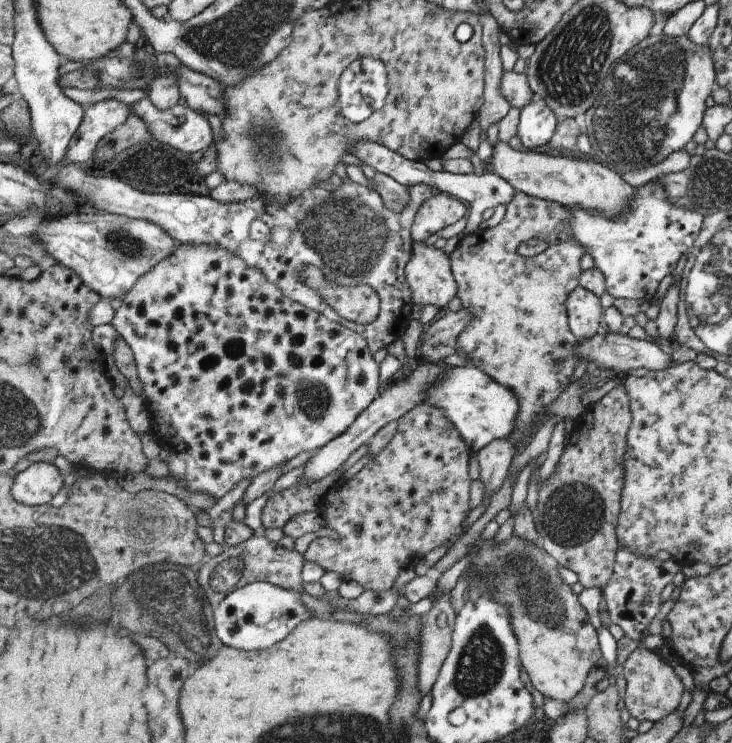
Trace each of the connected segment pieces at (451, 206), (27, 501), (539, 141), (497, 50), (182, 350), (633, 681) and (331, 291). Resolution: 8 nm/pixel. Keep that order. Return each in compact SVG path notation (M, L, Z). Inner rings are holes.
M437 192L425 206L419 210L413 226L413 240L415 244L423 244L427 238L431 238L435 232L453 226L461 218L469 220L471 208L457 200L455 196L449 196L445 192Z
M35 464L21 474L15 474L13 496L25 506L45 506L61 492L65 476L55 464Z
M535 96L533 102L529 102L521 112L521 124L519 124L519 138L525 148L537 152L537 148L547 146L553 130L557 126L557 118L553 112L545 106L543 98Z
M481 14L481 24L485 30L483 44L487 48L487 94L485 94L485 104L483 104L483 112L481 112L481 124L487 134L491 124L501 122L509 114L511 104L501 94L501 82L503 82L505 70L503 70L503 62L501 62L503 44L501 44L499 34L503 34L503 30L501 30L499 22L495 20L495 16L491 16L491 14Z
M179 244L179 250L171 258L165 258L151 270L151 274L145 274L145 278L139 280L135 290L127 294L127 298L121 300L123 306L117 310L113 326L119 332L123 340L131 346L135 352L135 362L139 368L139 380L143 382L143 394L141 400L145 402L145 408L149 416L157 414L157 426L159 432L153 432L153 438L159 440L159 446L163 448L163 460L169 466L169 476L177 480L187 480L189 488L193 492L207 492L209 496L221 500L229 490L233 490L241 480L255 480L259 474L277 468L281 464L287 464L291 458L295 458L301 452L323 450L329 442L345 434L353 422L377 400L379 396L379 378L381 378L381 364L375 362L371 346L367 340L357 334L355 330L341 326L337 322L331 322L327 316L307 310L305 306L293 302L287 298L275 282L267 280L267 276L259 268L247 266L243 258L233 254L231 250L225 250L221 246L189 246Z
M635 648L629 658L623 664L623 674L625 678L625 694L623 694L623 704L629 712L631 718L643 722L659 722L661 718L667 718L669 714L673 714L681 702L683 690L685 686L681 684L681 680L677 678L677 672L673 668L669 668L669 664L665 660L659 658L659 654L647 650L647 648Z
M307 266L307 270L303 270L303 282L307 282L309 288L319 292L327 300L327 304L331 304L331 308L337 310L339 316L343 316L343 320L355 324L371 324L381 314L381 298L373 286L345 286L329 282L323 270L317 266Z

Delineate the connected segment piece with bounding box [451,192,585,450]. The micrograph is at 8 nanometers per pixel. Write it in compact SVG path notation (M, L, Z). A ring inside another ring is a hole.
M519 192L507 208L507 216L497 228L467 234L459 242L451 254L451 266L459 284L463 310L473 314L467 330L459 334L457 354L465 354L469 366L479 368L517 394L521 402L519 422L515 434L507 440L519 450L533 422L539 422L539 432L549 418L545 416L545 408L565 392L571 366L579 358L575 352L581 340L575 340L567 328L565 302L575 292L579 258L585 250L575 240L557 240L559 232L565 232L571 222L567 208L557 202L545 202ZM533 238L547 244L543 254L535 258L521 256L519 246Z

